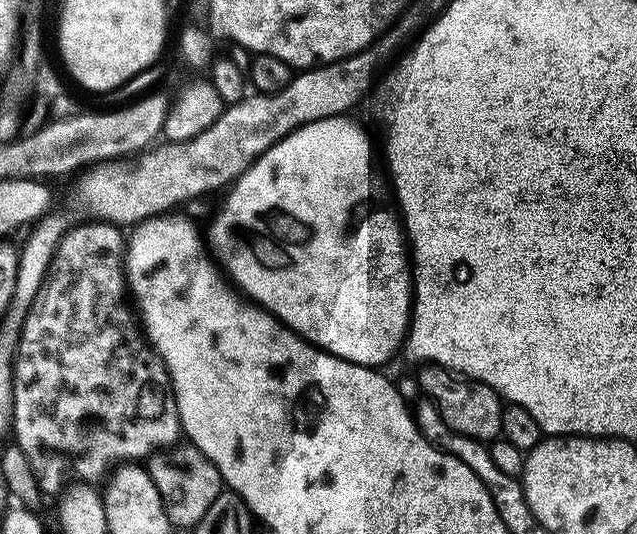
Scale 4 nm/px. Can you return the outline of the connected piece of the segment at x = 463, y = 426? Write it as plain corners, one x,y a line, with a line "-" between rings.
423,366
419,372
419,384
423,387
422,395
434,400
441,418
454,432
465,434
474,440
494,442
503,435
504,401
489,386
480,380
468,380
449,368

